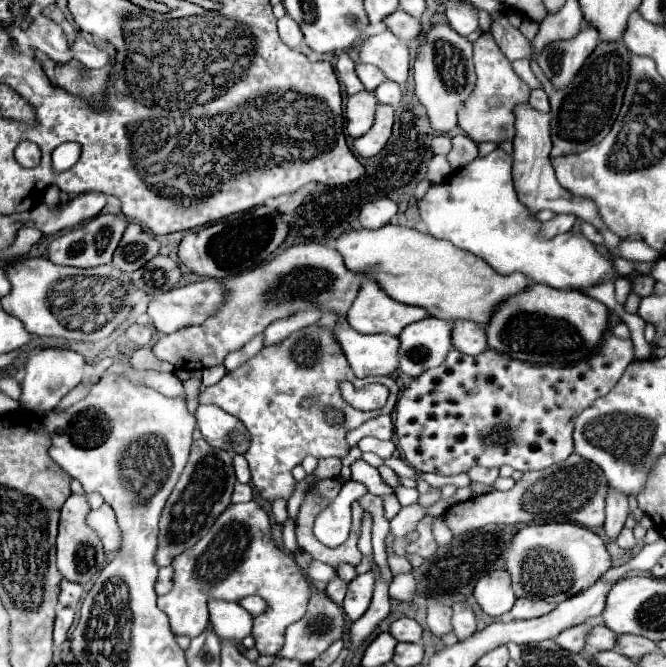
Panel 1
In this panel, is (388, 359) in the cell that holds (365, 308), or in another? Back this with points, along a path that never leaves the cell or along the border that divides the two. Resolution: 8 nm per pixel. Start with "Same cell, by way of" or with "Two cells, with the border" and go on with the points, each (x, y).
Two cells, with the border (346, 317), (347, 321), (350, 323), (350, 326), (354, 330), (360, 331), (360, 334), (391, 334), (392, 336), (398, 337)

